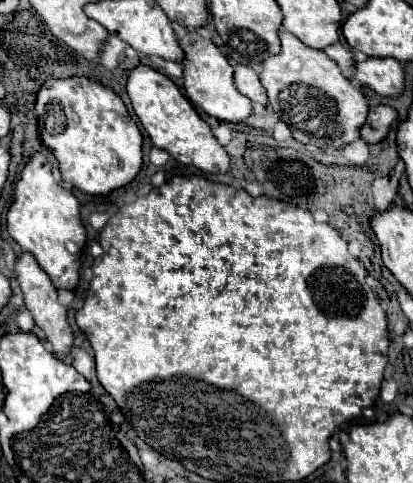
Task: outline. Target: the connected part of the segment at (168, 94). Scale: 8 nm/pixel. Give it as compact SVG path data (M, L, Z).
M145 65L135 67L127 81L127 93L135 115L157 149L167 151L179 163L193 165L203 173L225 173L229 169L229 155L223 145L219 145L211 127L199 117L189 99L183 97L179 87L167 75Z

